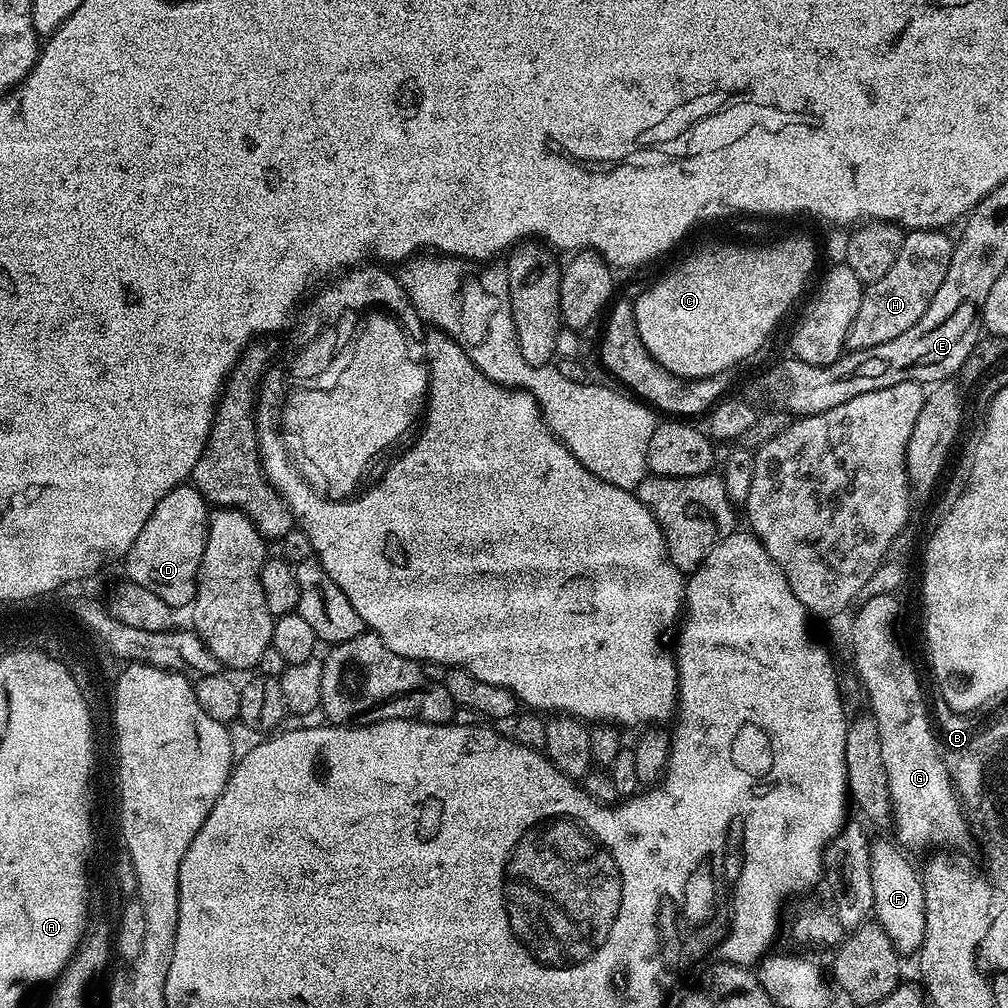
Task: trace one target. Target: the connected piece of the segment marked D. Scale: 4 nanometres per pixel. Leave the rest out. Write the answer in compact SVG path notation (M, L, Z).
M191 483L179 484L146 518L134 546L125 554L125 577L131 583L158 594L175 610L184 604L191 605L196 599L196 575L200 569L200 559L208 537L209 505L198 494Z

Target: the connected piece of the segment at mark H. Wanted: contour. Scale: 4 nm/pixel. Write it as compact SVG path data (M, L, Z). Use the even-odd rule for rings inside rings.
M922 228L905 235L894 266L864 289L858 314L848 331L847 347L851 351L882 346L882 342L890 342L890 338L898 338L898 334L910 330L910 326L926 314L926 306L930 306L934 294L938 294L938 286L942 286L942 278L946 278L950 266L954 240L948 234L944 230Z

